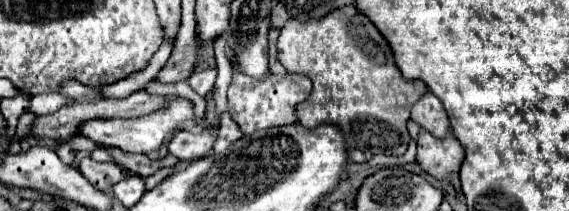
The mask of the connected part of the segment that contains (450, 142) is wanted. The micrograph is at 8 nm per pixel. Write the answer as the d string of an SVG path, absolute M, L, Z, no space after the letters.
M420 128L418 132L418 154L416 160L424 172L434 178L450 180L460 192L460 166L464 162L466 148L458 142L458 138L448 132L444 138L434 138L428 130Z

